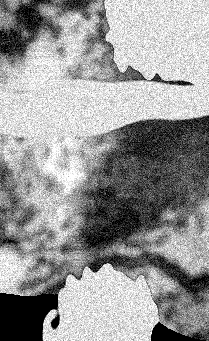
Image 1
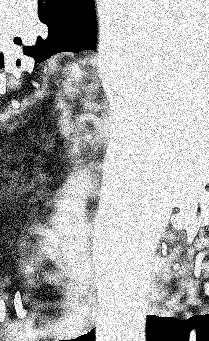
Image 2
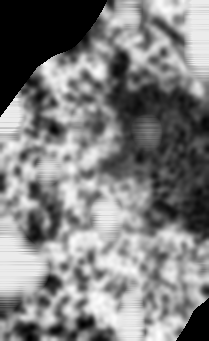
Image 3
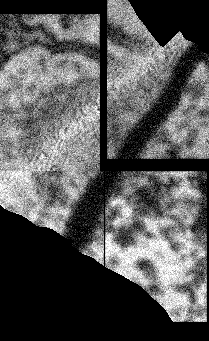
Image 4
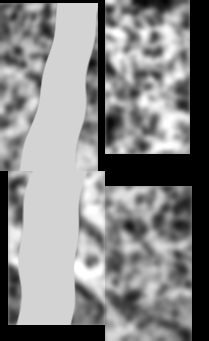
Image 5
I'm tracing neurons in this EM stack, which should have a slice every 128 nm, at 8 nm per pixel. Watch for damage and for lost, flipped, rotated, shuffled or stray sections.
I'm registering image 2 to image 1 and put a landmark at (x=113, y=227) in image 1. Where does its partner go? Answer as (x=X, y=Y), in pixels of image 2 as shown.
(x=36, y=127)

